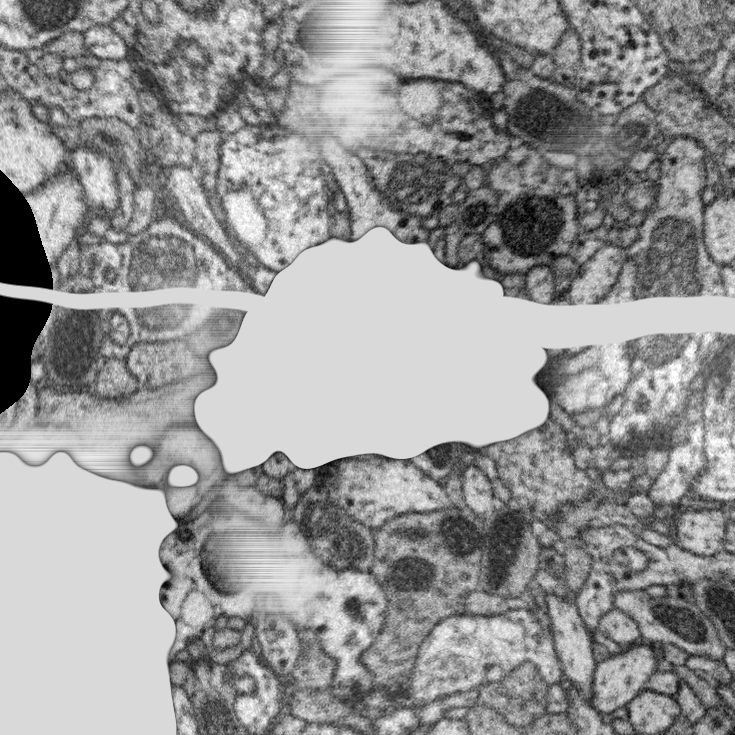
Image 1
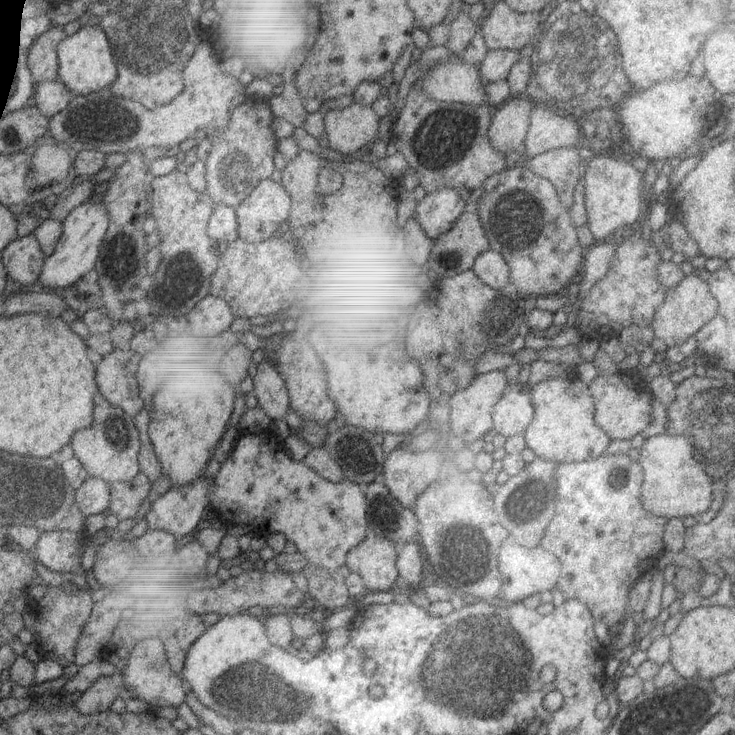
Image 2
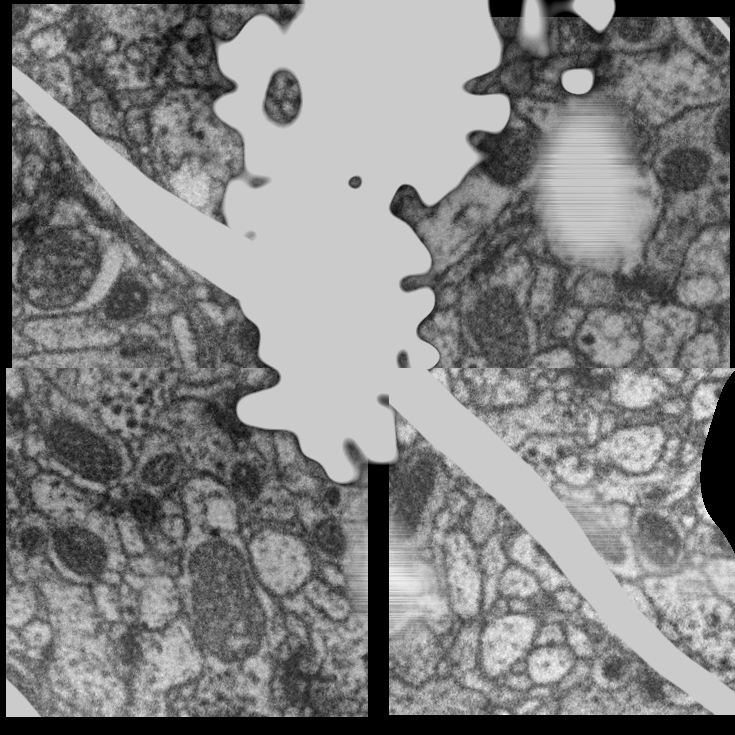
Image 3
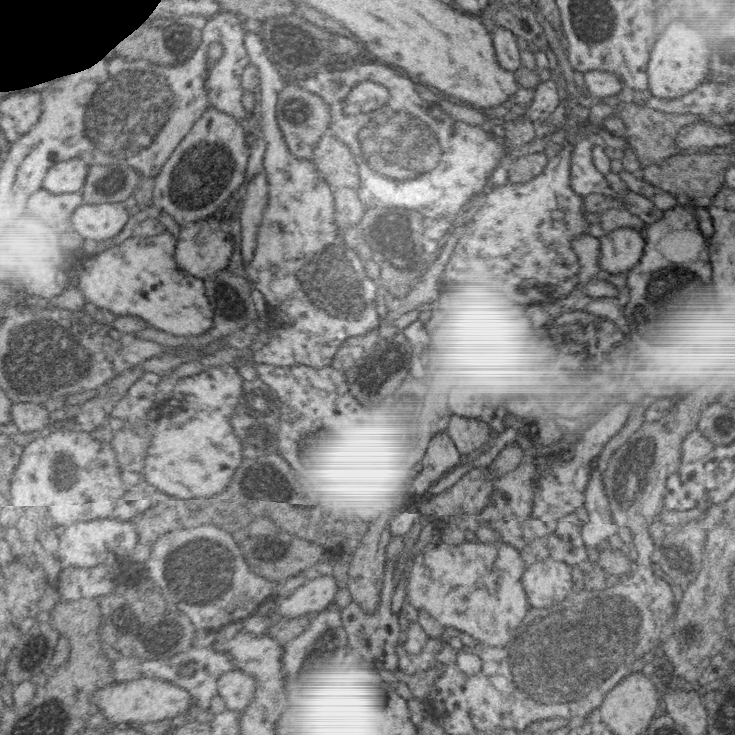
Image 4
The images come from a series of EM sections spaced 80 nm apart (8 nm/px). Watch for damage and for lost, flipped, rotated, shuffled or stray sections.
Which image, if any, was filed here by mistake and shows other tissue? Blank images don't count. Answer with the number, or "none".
2

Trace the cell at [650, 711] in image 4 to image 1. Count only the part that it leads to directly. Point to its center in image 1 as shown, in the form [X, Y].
[733, 230]

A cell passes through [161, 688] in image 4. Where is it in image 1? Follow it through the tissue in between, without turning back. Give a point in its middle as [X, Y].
[624, 676]

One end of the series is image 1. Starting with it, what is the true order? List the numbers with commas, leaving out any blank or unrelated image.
1, 3, 4

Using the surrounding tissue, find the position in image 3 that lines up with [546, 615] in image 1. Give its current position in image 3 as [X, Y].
[445, 567]

